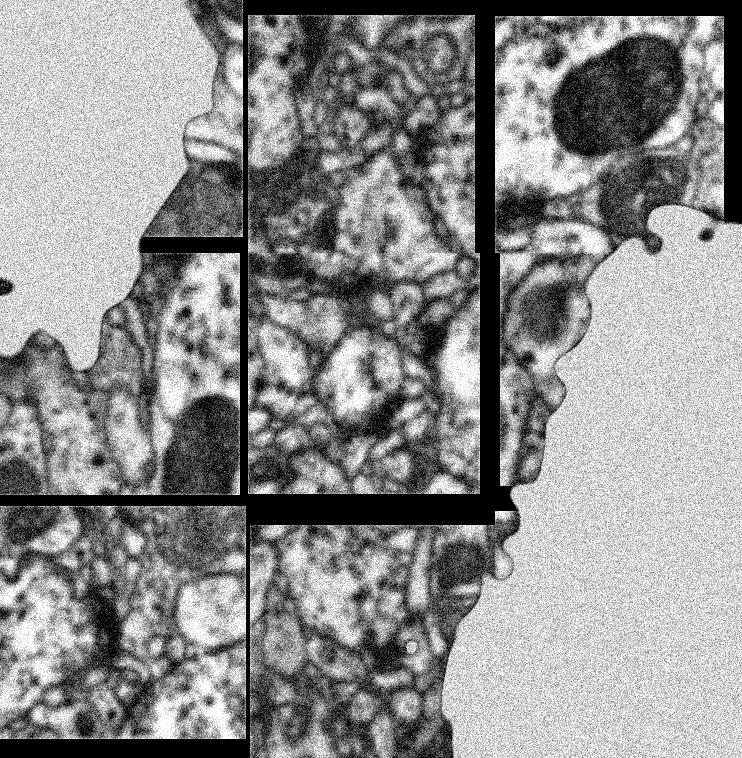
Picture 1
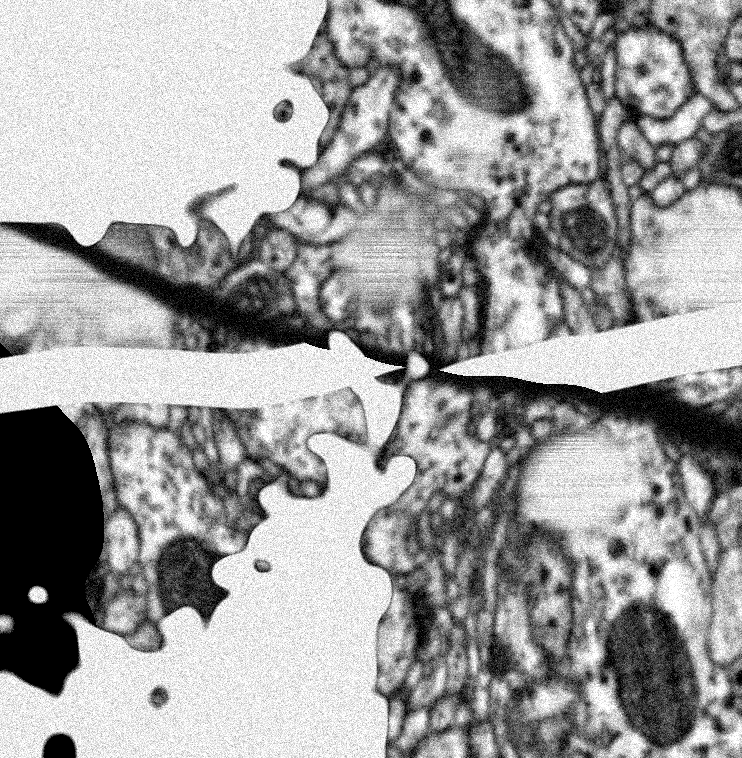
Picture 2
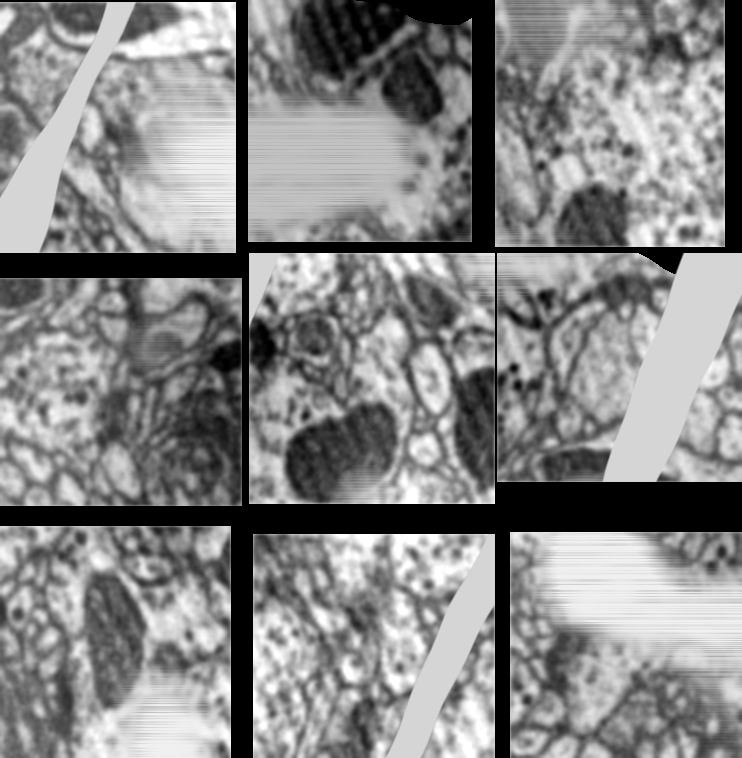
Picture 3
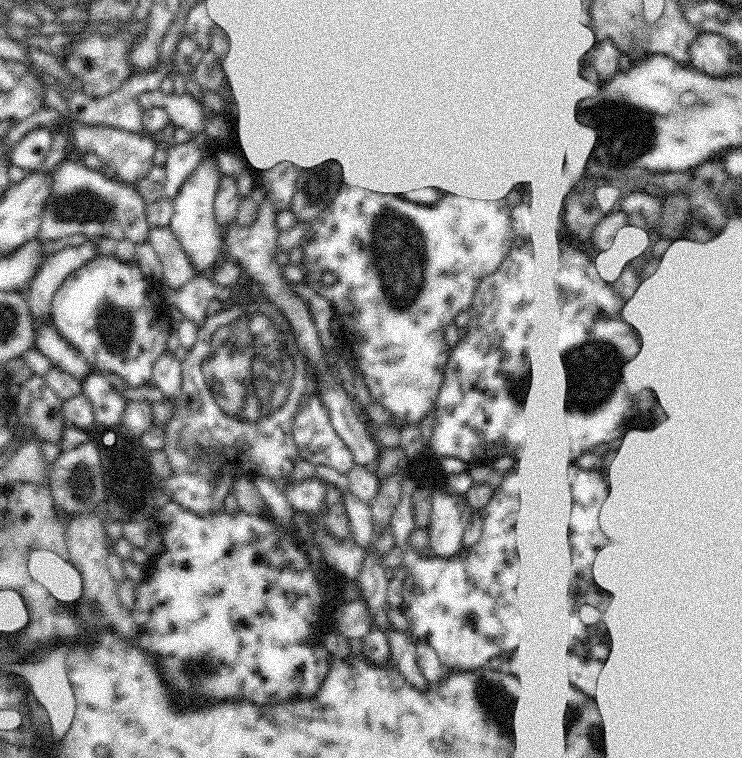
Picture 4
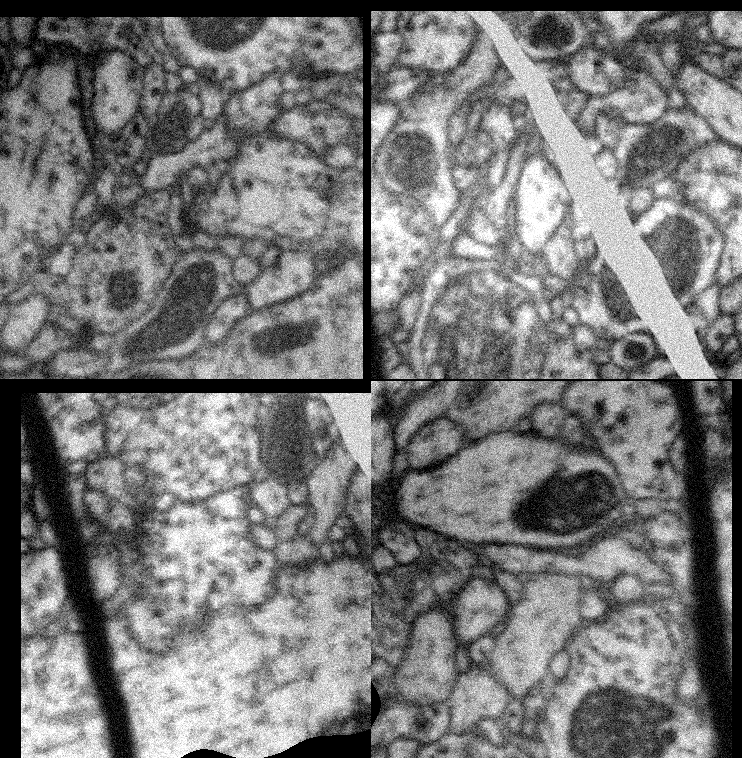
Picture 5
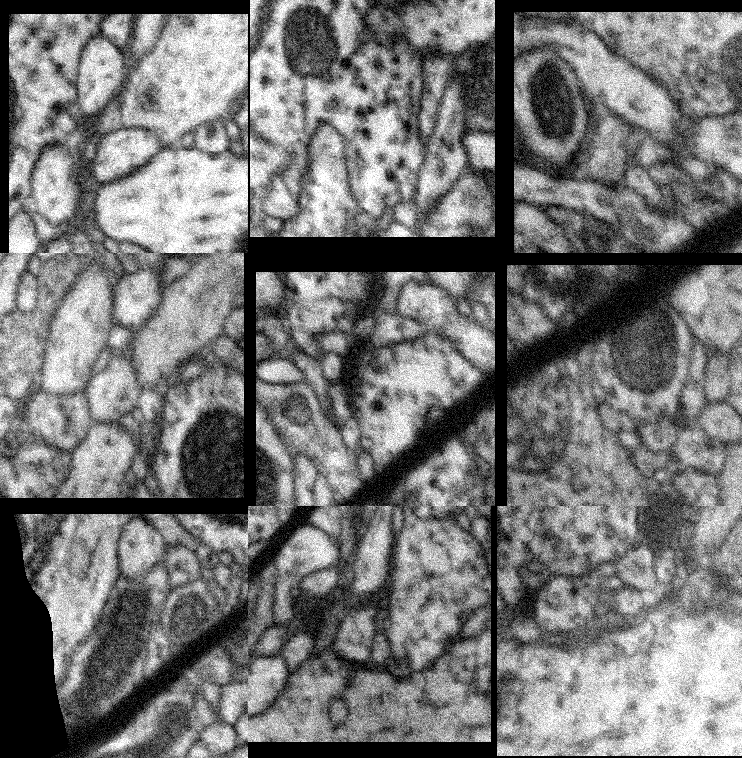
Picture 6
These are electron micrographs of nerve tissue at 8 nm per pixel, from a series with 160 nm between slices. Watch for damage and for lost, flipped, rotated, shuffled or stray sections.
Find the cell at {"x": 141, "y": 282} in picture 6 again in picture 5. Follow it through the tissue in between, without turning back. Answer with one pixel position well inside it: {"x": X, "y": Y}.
{"x": 482, "y": 603}

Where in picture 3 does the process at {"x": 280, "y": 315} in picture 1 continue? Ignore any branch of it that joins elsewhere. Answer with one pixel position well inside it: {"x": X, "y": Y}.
{"x": 593, "y": 667}

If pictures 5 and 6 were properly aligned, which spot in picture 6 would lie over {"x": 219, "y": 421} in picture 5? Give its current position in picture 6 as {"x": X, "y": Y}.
{"x": 601, "y": 495}

